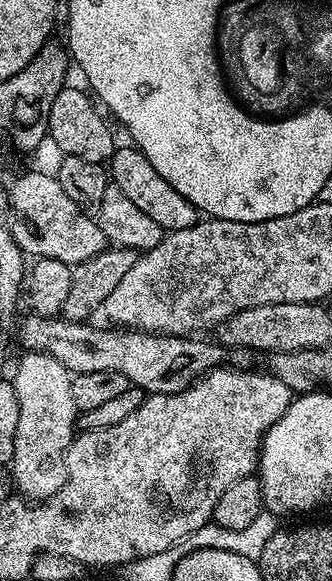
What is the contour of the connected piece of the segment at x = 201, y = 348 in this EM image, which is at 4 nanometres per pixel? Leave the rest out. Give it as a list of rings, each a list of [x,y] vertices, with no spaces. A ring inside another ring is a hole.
[[[26,314],[25,319],[22,321],[19,327],[19,343],[23,347],[21,348],[24,352],[43,352],[46,355],[53,356],[55,360],[59,361],[63,368],[65,368],[72,375],[80,375],[81,373],[97,373],[97,372],[113,372],[121,373],[122,376],[128,381],[128,384],[131,384],[134,387],[141,388],[145,393],[155,394],[155,395],[171,395],[173,392],[181,392],[185,388],[191,386],[200,376],[206,374],[209,371],[215,369],[215,367],[222,364],[223,354],[225,354],[224,348],[217,344],[216,342],[210,341],[201,341],[199,337],[190,337],[190,336],[178,336],[178,335],[158,335],[155,332],[140,332],[133,329],[114,329],[111,327],[104,327],[101,329],[99,327],[93,326],[93,323],[88,322],[69,322],[67,319],[62,317],[54,316],[45,316],[45,315],[32,315]]]

